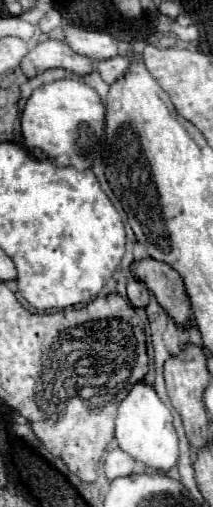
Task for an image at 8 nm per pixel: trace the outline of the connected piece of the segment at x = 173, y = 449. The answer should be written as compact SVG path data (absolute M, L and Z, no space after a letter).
M147 381L135 383L129 395L121 401L115 415L115 437L125 453L137 461L143 461L151 471L169 471L177 463L179 441L173 427L173 415L169 407L157 397L155 387Z

